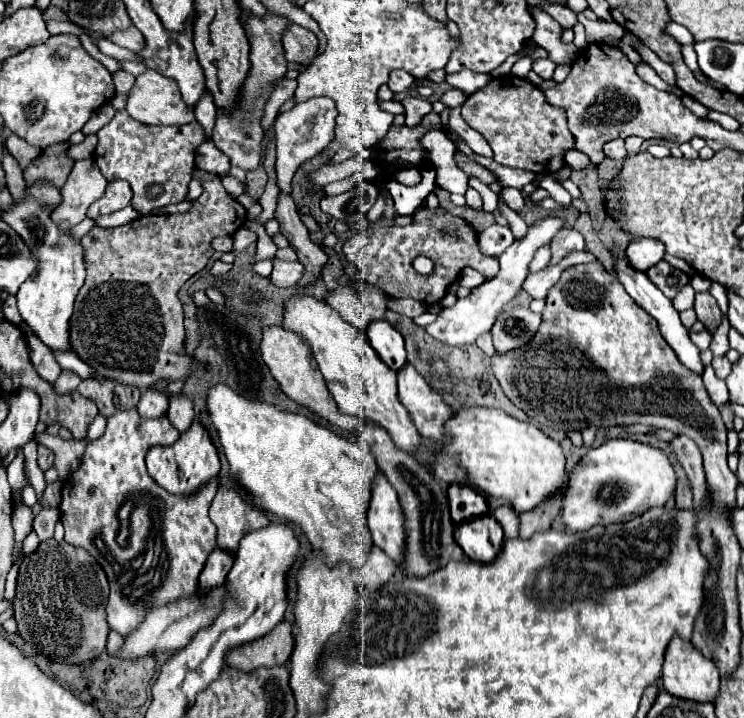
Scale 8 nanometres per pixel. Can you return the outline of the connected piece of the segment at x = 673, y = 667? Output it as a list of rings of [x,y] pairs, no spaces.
[[[674,636],[672,642],[668,644],[668,650],[666,650],[662,684],[664,684],[666,692],[670,692],[678,698],[686,698],[686,700],[694,700],[694,702],[714,702],[720,692],[720,674],[718,674],[718,668],[712,660],[704,658],[692,644]]]

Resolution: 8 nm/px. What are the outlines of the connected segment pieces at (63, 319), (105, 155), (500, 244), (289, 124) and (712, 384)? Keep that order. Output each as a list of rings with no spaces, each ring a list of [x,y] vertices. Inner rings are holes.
[[[38,180],[38,184],[26,186],[26,198],[14,198],[10,210],[2,210],[2,220],[24,240],[24,244],[38,258],[38,268],[34,270],[34,276],[30,276],[30,280],[26,280],[16,294],[20,316],[38,334],[38,338],[54,350],[70,348],[68,320],[74,310],[74,300],[86,278],[82,240],[74,238],[72,230],[60,230],[60,226],[50,220],[50,214],[60,204],[60,188],[52,186],[48,180]]]
[[[120,110],[118,116],[112,118],[110,124],[106,124],[98,132],[98,148],[94,152],[94,160],[106,180],[126,180],[132,186],[134,198],[132,198],[132,208],[138,214],[152,214],[156,208],[164,208],[168,204],[182,202],[188,194],[188,184],[192,180],[192,172],[196,168],[194,162],[194,152],[196,148],[204,142],[206,134],[204,128],[198,122],[190,122],[184,126],[148,126],[148,124],[138,124],[138,120],[130,120],[126,110]]]
[[[490,226],[486,230],[480,232],[480,248],[482,252],[488,252],[490,256],[500,256],[504,252],[504,248],[508,248],[514,242],[514,234],[510,230],[510,226]]]
[[[322,96],[322,98],[310,98],[308,102],[302,102],[289,111],[283,112],[276,118],[276,170],[278,170],[278,188],[282,192],[290,192],[290,180],[296,174],[298,166],[316,156],[320,150],[326,148],[326,144],[334,138],[334,118],[338,116],[336,104]]]
[[[710,366],[704,368],[704,374],[702,374],[702,380],[704,380],[704,386],[710,394],[710,400],[716,404],[716,406],[722,406],[726,400],[728,400],[728,388],[726,388],[726,382],[716,378],[714,370]]]

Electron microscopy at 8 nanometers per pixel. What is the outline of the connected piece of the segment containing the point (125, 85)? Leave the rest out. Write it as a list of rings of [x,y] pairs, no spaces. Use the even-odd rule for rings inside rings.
[[[118,70],[112,75],[115,91],[120,94],[128,94],[135,84],[135,77],[124,70]]]

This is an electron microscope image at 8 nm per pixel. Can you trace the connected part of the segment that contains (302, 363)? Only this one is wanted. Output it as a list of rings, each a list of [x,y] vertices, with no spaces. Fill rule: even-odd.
[[[270,326],[264,328],[264,336],[262,336],[262,358],[266,362],[266,366],[270,368],[272,376],[278,380],[280,388],[298,404],[310,408],[312,412],[316,412],[320,418],[326,418],[330,424],[342,428],[342,430],[352,430],[354,428],[354,418],[340,414],[338,404],[334,400],[334,396],[330,396],[330,390],[326,388],[324,376],[322,372],[318,372],[318,364],[310,352],[310,346],[302,342],[302,338],[282,326]]]

